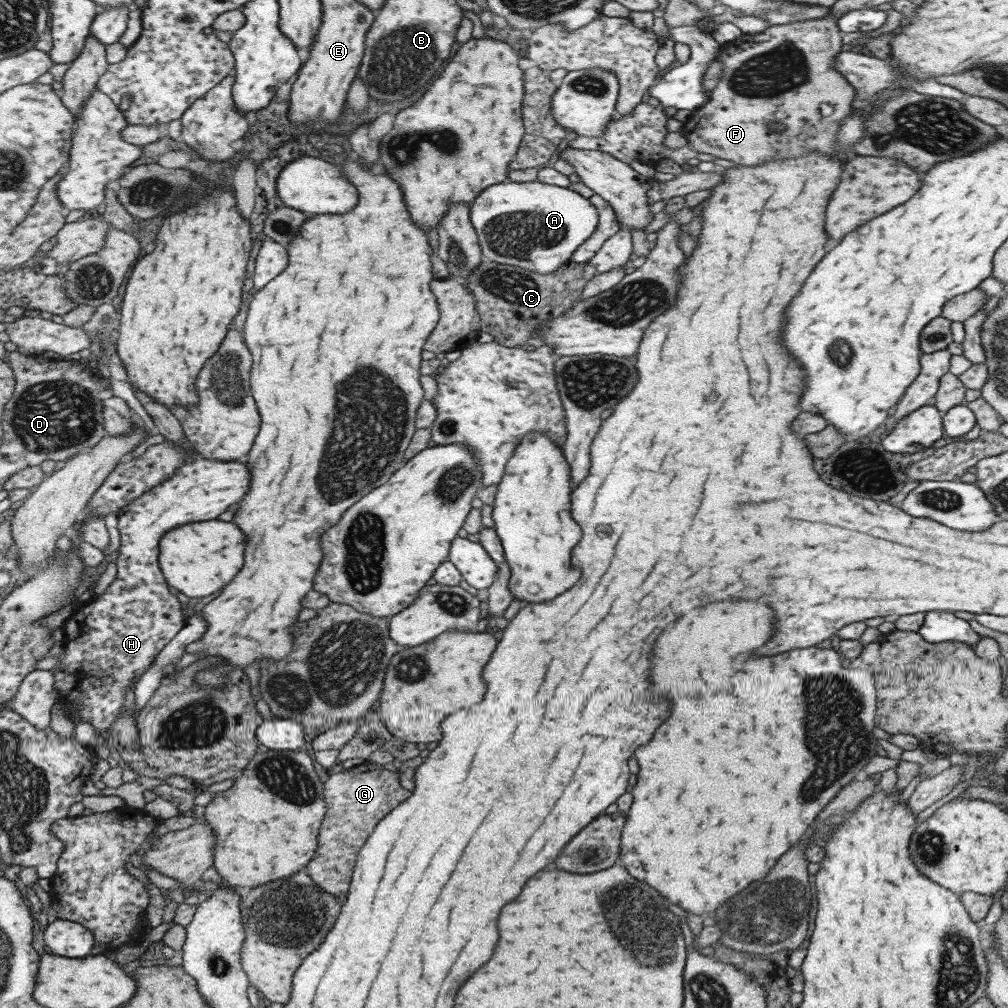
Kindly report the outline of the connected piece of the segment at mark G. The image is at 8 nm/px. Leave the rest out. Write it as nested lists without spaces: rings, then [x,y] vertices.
[[[366,761],[330,774],[322,784],[326,812],[318,831],[319,846],[313,860],[307,864],[309,872],[306,870],[306,874],[323,892],[335,896],[341,902],[349,888],[357,852],[374,827],[410,794],[410,790],[399,785],[397,778],[396,773],[372,766]]]

